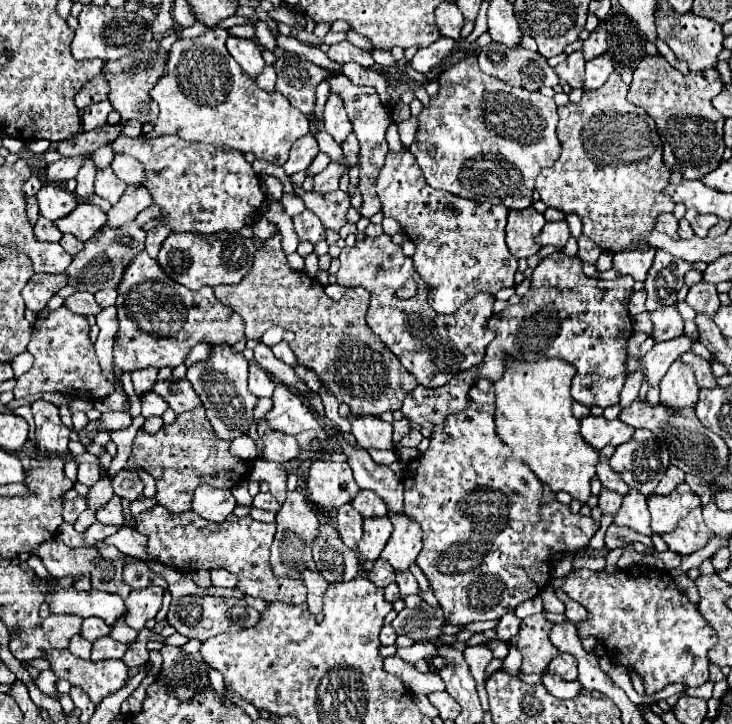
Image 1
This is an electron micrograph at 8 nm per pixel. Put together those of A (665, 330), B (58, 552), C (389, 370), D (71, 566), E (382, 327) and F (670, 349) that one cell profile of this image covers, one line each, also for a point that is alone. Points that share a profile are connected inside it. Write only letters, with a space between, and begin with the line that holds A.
A
B D
C
E
F

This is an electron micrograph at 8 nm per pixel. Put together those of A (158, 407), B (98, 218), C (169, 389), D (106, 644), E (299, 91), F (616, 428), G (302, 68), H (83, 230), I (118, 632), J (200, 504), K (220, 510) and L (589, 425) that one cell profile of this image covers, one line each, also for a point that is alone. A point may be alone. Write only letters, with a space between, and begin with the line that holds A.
A
B H
C
D
E G
F L
I
J K

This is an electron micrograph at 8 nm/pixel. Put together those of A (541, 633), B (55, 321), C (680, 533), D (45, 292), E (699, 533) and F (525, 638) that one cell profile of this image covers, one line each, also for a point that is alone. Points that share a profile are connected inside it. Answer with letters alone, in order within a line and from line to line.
A F
B
C E
D

